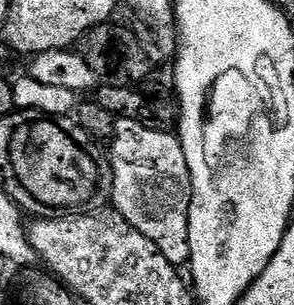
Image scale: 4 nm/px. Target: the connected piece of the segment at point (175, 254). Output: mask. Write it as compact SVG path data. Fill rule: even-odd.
M116 118L115 133L109 140L109 158L113 173L111 203L117 214L125 217L125 221L129 221L129 225L133 225L133 229L145 233L145 237L149 237L149 241L153 241L153 245L157 245L157 249L161 249L163 256L174 267L182 268L184 265L190 264L191 261L191 250L189 249L189 205L191 204L189 161L185 159L178 134L167 129L160 129L155 125L151 126L146 127L139 119Z

